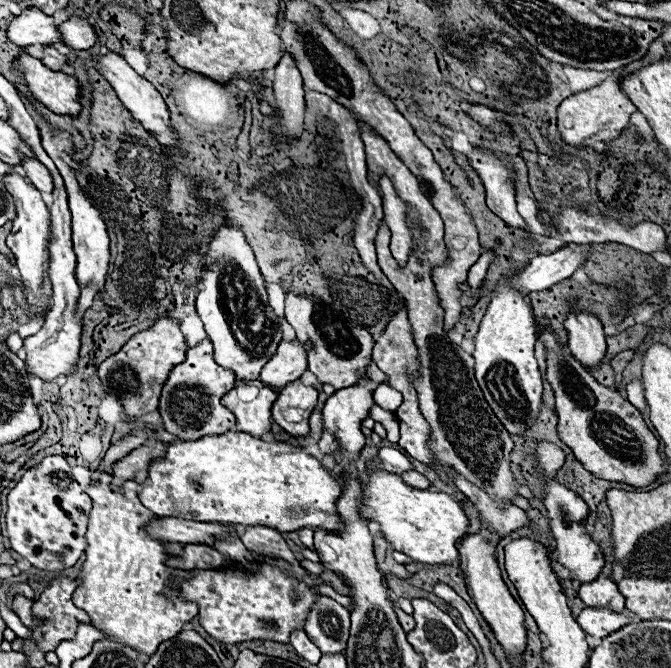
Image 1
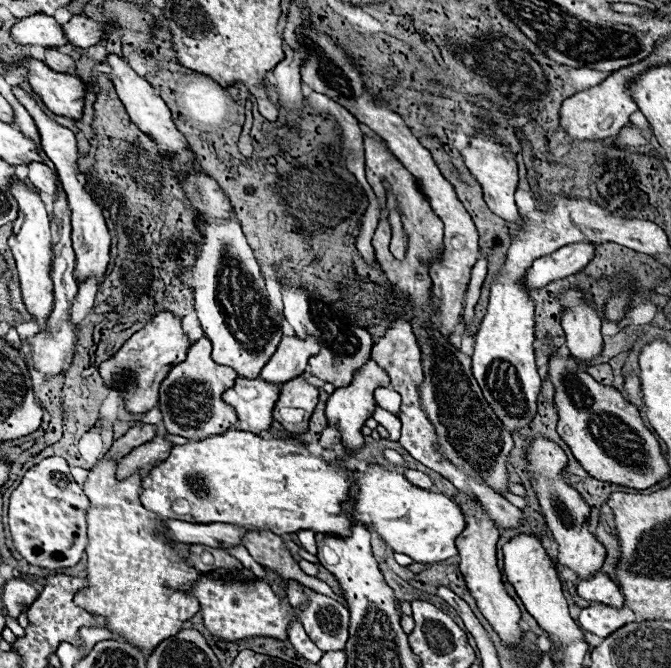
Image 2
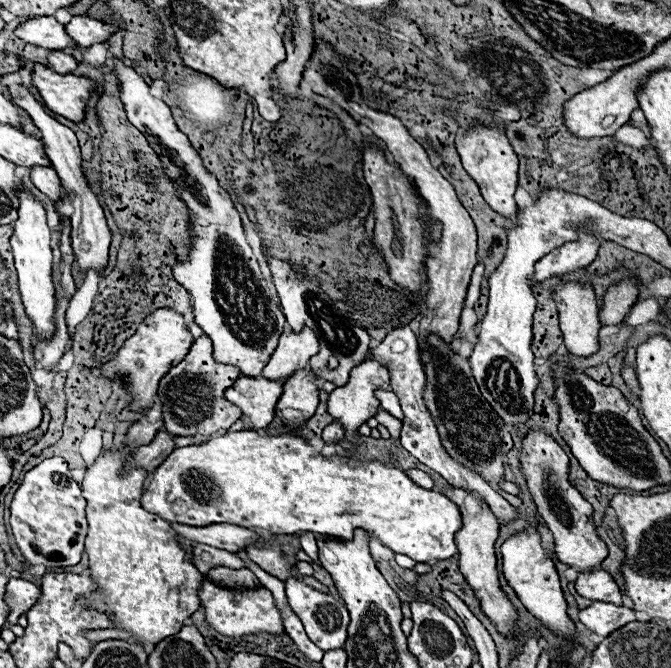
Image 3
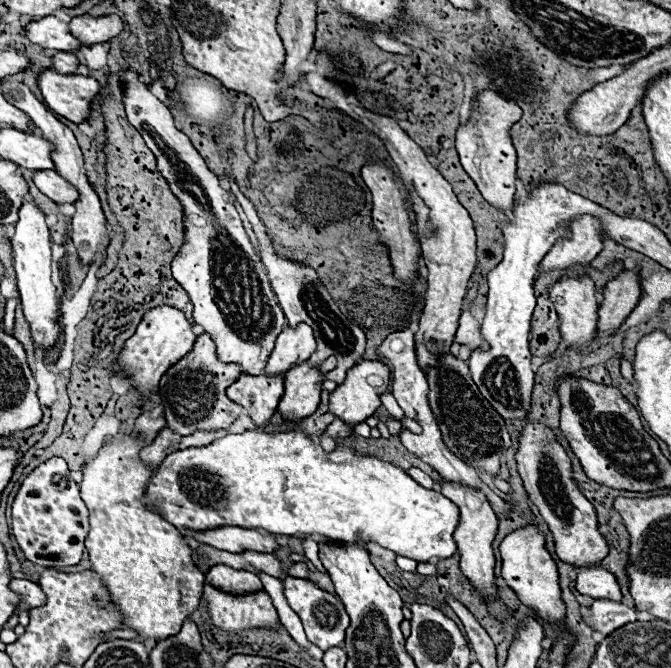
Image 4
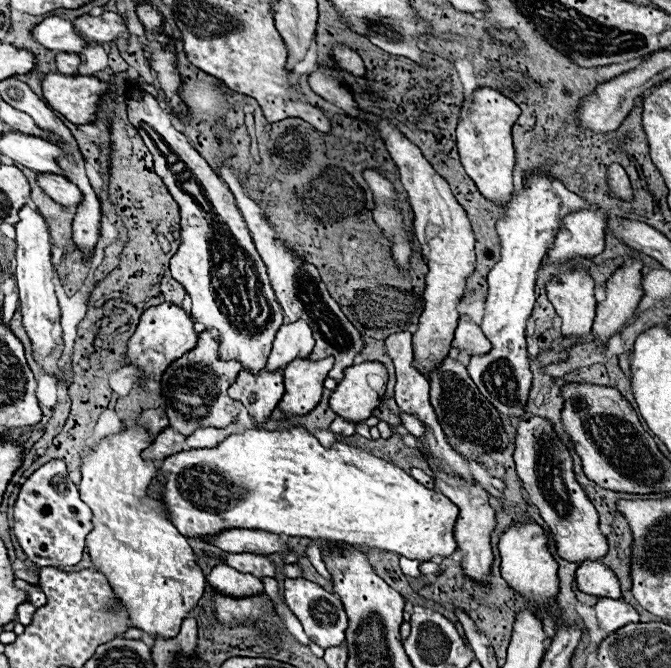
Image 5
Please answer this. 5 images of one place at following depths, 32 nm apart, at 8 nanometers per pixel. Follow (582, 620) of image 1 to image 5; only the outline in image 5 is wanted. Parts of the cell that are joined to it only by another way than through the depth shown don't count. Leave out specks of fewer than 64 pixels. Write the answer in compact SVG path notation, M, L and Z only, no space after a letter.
M600 598L594 606L596 612L596 622L598 628L604 632L616 632L618 628L622 628L622 624L630 624L630 622L638 622L638 610L630 604L626 604L624 600L610 600L610 598Z

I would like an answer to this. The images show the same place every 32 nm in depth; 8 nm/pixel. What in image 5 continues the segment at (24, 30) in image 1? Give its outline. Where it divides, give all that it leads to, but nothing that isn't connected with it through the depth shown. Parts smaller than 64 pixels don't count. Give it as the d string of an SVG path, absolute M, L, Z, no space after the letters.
M58 16L44 18L36 26L32 26L30 34L32 40L56 52L82 52L88 46L88 42L74 32L72 22L62 20Z

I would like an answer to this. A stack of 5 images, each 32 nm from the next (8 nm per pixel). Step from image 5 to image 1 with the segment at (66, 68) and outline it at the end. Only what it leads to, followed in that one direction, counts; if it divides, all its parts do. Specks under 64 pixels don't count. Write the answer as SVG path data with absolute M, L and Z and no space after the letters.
M44 46L44 58L42 58L42 64L50 70L60 70L62 64L68 62L68 56L60 54L54 46Z

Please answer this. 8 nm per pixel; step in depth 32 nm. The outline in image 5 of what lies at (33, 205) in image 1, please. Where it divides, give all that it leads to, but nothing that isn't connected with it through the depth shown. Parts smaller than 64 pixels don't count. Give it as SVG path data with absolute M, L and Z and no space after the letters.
M30 206L20 208L20 222L16 224L16 280L20 290L20 310L24 318L24 328L32 340L34 360L50 374L62 378L62 370L58 370L58 360L62 354L62 328L60 328L60 306L54 294L52 284L52 262L50 262L50 248L52 240L46 228L42 214Z

